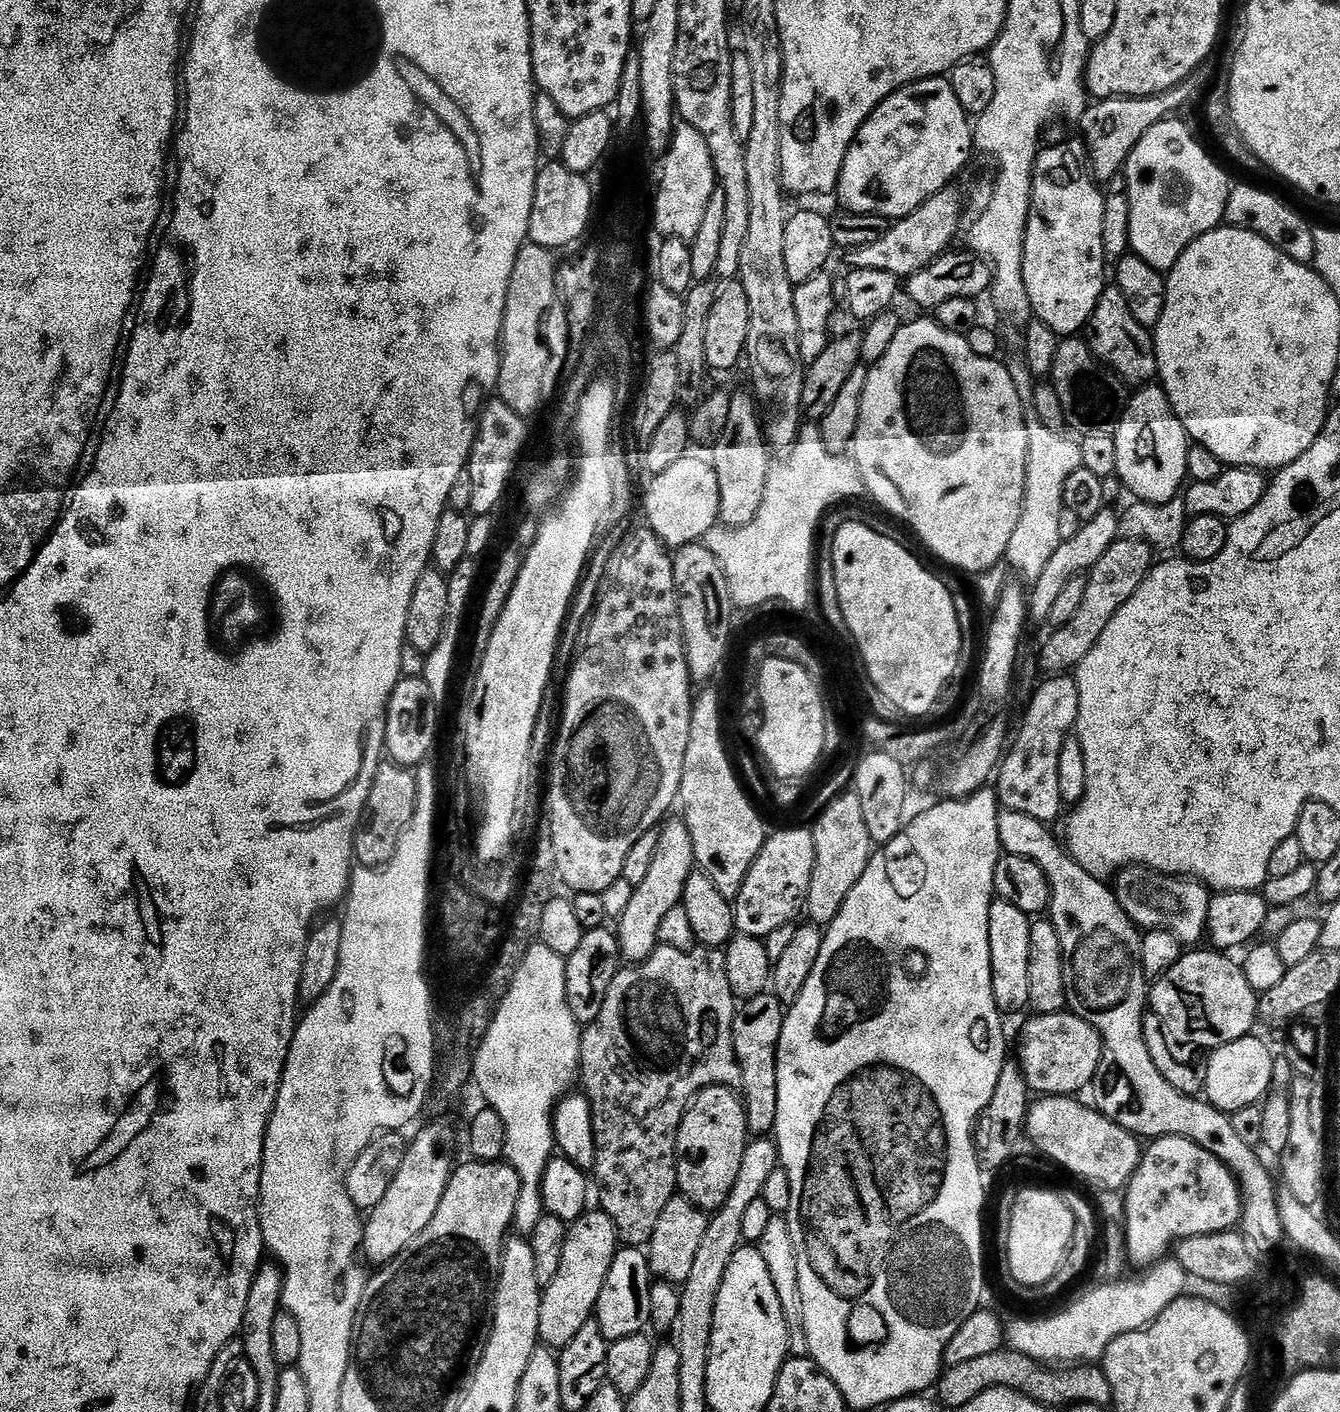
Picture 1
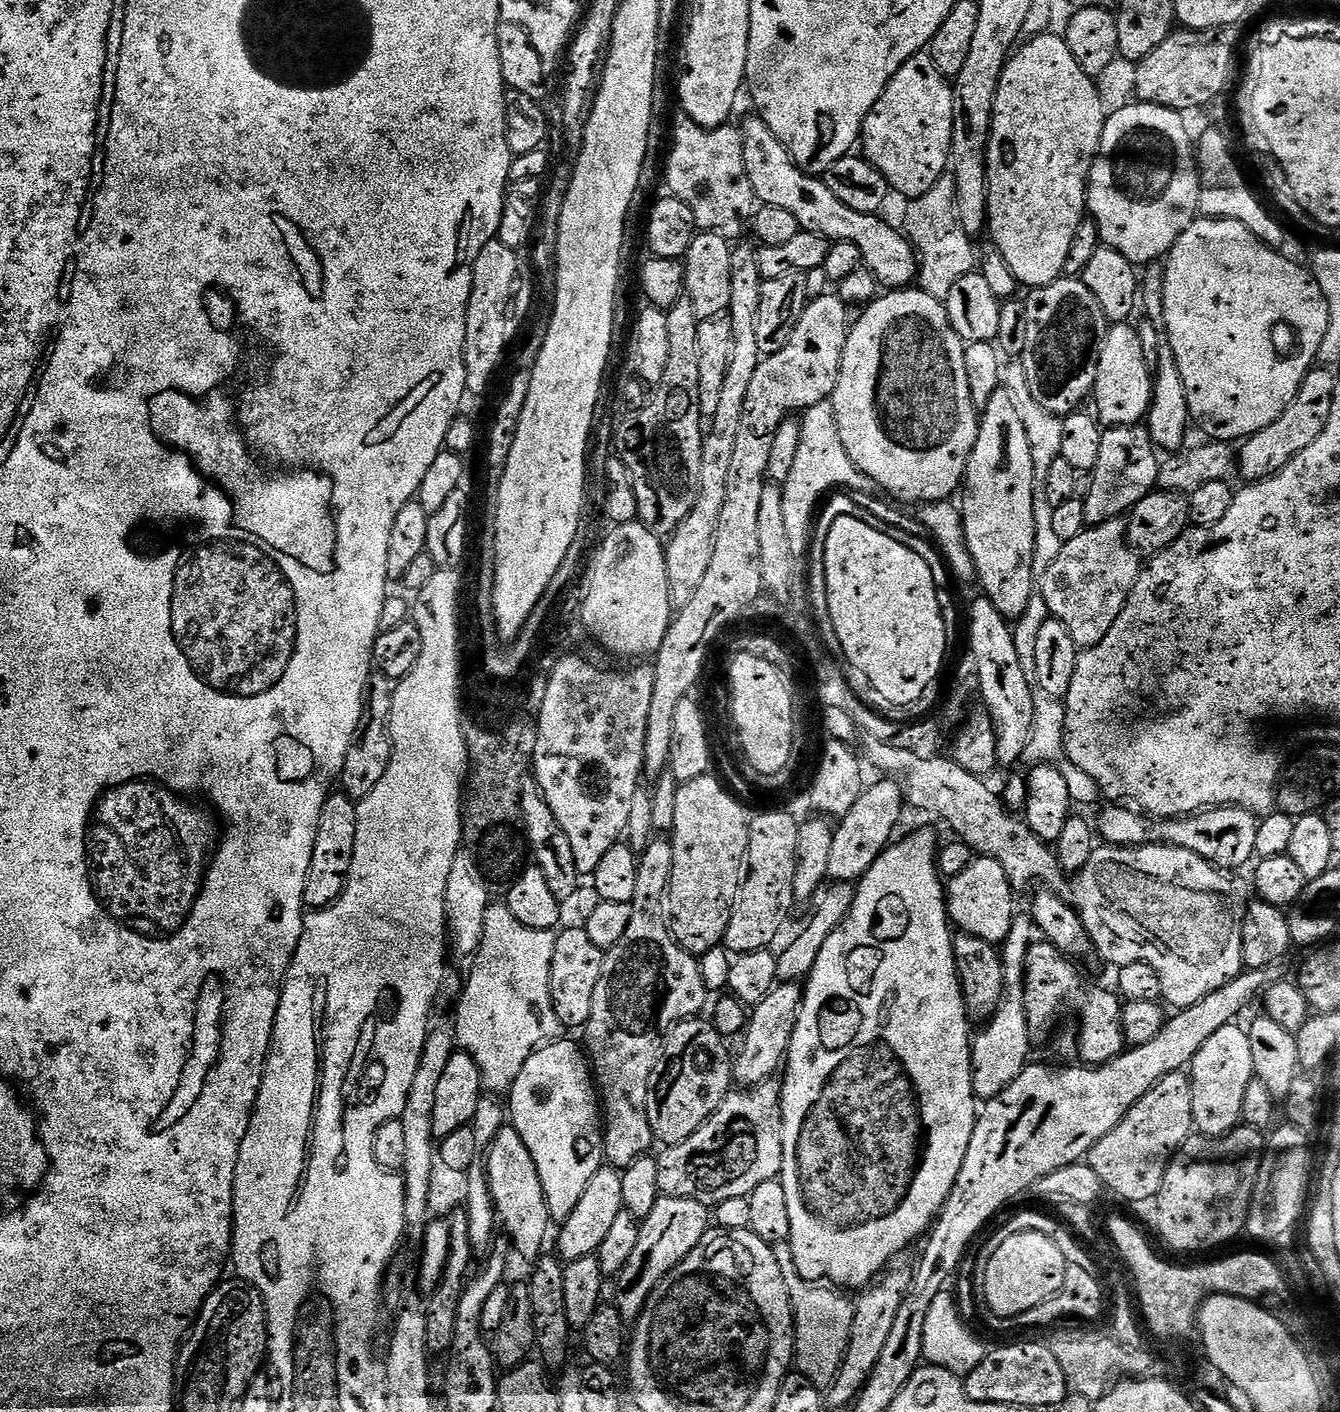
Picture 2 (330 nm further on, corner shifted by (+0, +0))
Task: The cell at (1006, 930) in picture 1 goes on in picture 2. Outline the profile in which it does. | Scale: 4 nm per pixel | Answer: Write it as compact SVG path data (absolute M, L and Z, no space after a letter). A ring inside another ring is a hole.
M989 858L973 859L967 868L951 877L946 884L951 923L961 933L976 936L993 946L1003 945L1014 927L1012 897L1014 891L1011 882L1008 881L1006 870L998 861Z

